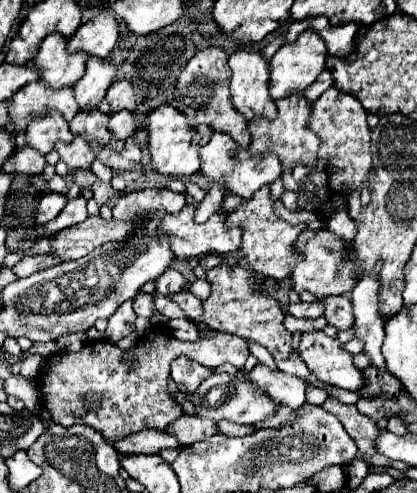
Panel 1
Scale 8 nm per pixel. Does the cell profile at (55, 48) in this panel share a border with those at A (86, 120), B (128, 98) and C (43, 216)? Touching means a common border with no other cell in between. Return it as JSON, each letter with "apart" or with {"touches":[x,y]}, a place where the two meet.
{"A":"apart","B":"apart","C":"apart"}

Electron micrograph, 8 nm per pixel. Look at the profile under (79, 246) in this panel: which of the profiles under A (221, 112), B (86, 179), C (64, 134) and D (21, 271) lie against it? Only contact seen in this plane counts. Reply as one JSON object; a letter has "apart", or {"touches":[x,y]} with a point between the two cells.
{"A":"apart","B":"apart","C":"apart","D":{"touches":[58,255]}}

